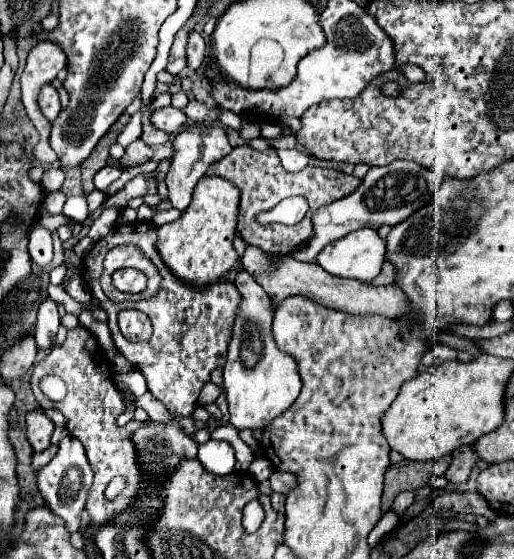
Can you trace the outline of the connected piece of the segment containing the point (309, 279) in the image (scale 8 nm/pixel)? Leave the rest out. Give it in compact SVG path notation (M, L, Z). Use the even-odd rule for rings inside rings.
M246 246L244 252L244 266L250 274L254 274L255 280L260 282L260 286L264 288L272 301L273 308L290 296L306 296L326 308L334 308L334 310L342 310L348 314L380 314L386 318L400 318L400 316L410 316L412 314L412 306L408 304L404 290L390 284L390 286L372 286L360 280L350 280L350 278L340 278L340 276L332 276L328 272L324 272L324 268L320 268L316 262L314 264L304 264L298 260L292 260L292 256L288 254L286 260L282 260L282 264L278 268L268 268L268 254L262 252L256 246Z

